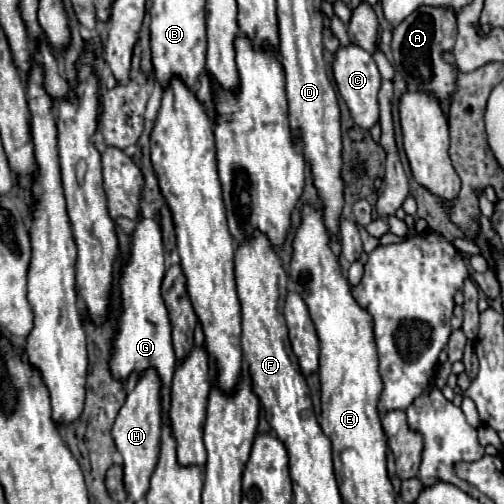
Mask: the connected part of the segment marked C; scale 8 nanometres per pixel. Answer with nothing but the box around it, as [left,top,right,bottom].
[332,47,380,129]

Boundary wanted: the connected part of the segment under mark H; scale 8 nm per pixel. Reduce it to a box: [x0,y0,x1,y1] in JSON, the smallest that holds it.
[112,369,162,503]

